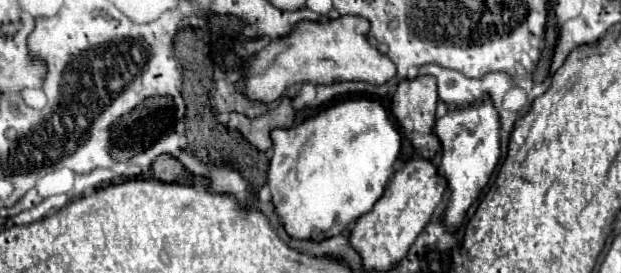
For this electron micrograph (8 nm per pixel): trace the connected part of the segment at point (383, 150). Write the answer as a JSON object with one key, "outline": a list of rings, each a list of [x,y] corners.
{"outline":[[[347,100],[303,124],[287,130],[273,130],[273,156],[269,162],[267,184],[273,194],[273,206],[285,232],[295,240],[327,240],[345,232],[359,216],[369,212],[383,196],[393,164],[401,150],[401,134],[389,112],[375,100]]]}

